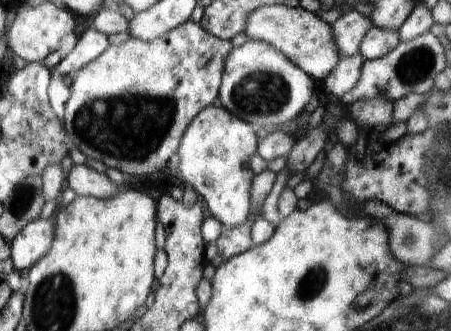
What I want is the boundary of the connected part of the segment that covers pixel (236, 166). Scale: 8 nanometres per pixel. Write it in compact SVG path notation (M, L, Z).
M208 105L194 118L182 138L179 146L180 163L177 175L183 183L190 183L194 190L204 197L211 215L220 221L223 228L240 226L249 219L250 184L254 178L250 170L250 156L256 152L256 144L258 144L258 138L249 122L233 115L223 106L219 108L214 105Z

